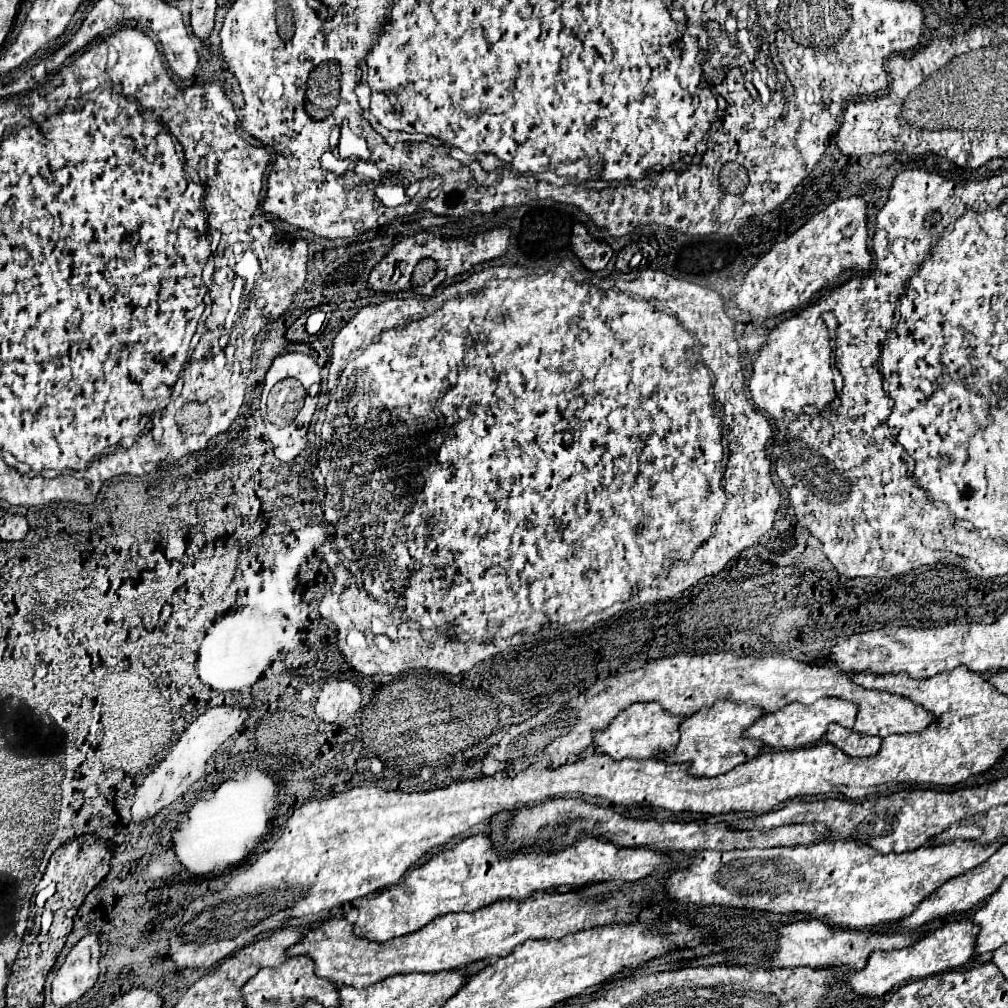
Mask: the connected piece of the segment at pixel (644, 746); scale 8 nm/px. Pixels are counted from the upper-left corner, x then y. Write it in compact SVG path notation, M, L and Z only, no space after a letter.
M636 702L624 708L604 730L594 730L594 746L614 760L654 758L658 750L674 748L678 744L678 722L682 722L682 718L662 710L658 702Z

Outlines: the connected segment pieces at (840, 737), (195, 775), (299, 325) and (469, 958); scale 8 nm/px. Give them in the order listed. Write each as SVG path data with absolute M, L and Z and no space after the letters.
M834 722L828 726L824 738L826 738L826 742L838 746L848 756L874 756L880 752L880 746L882 746L882 738L858 734L840 724L834 724Z
M216 706L216 708L210 708L208 712L204 712L202 716L198 716L198 720L194 720L184 730L184 734L180 736L180 740L168 750L168 754L164 756L164 760L138 786L138 790L134 794L134 804L132 804L132 822L136 826L148 824L164 806L172 804L172 800L176 800L196 780L200 780L204 776L204 768L206 768L208 758L216 752L216 748L228 736L232 736L242 726L242 722L244 722L246 716L248 716L246 710L242 710L242 708L230 708L230 706Z
M314 308L306 310L306 312L290 326L290 330L286 332L286 338L288 338L290 342L312 342L312 340L318 338L318 334L308 334L308 332L306 332L306 320L308 320L308 316L312 314L312 310L314 310Z
M536 892L526 900L494 902L476 912L458 912L444 914L434 918L416 932L390 938L386 942L370 942L352 934L350 922L346 918L324 920L316 928L310 928L304 938L290 948L290 958L308 954L314 960L314 972L322 978L328 978L336 986L354 986L364 988L376 984L394 974L410 972L440 972L460 968L464 964L484 960L484 958L502 958L508 956L516 946L526 940L550 940L562 938L570 932L612 924L614 912L600 908L594 900L572 898L562 892Z

